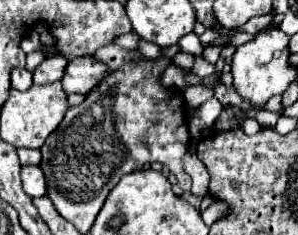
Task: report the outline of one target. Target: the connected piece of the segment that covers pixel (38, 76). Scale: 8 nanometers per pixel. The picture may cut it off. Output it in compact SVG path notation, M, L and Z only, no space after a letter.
M47 57L33 73L33 79L37 85L49 85L49 83L61 81L65 67L67 67L67 61L63 57Z

